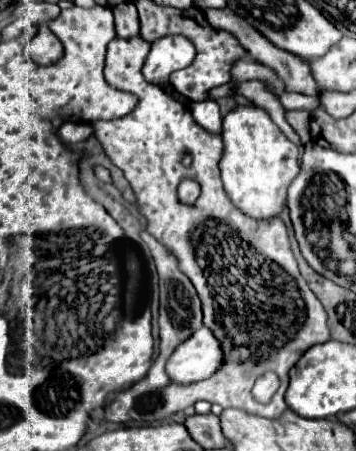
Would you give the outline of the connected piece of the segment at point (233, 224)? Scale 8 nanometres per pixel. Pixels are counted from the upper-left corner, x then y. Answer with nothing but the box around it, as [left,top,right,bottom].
[93,37,329,423]

